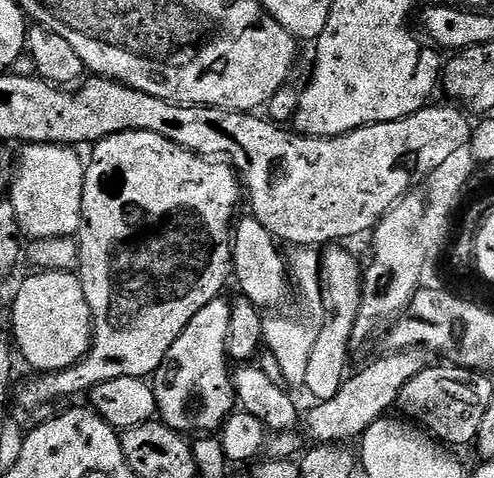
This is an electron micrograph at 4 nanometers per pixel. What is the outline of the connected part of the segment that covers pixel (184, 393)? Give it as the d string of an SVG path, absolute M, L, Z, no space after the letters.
M224 296L216 297L171 343L171 351L163 359L163 363L157 368L157 372L151 378L155 403L160 420L165 422L176 433L182 435L213 435L222 428L237 405L237 393L233 389L231 376L231 362L227 351L227 327L231 327L231 304Z

